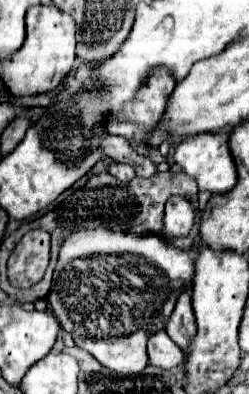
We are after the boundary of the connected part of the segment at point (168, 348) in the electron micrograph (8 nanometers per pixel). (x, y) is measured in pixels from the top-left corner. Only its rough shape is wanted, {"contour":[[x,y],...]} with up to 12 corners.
{"contour":[[166,330],[150,336],[150,364],[182,366],[184,352]]}

